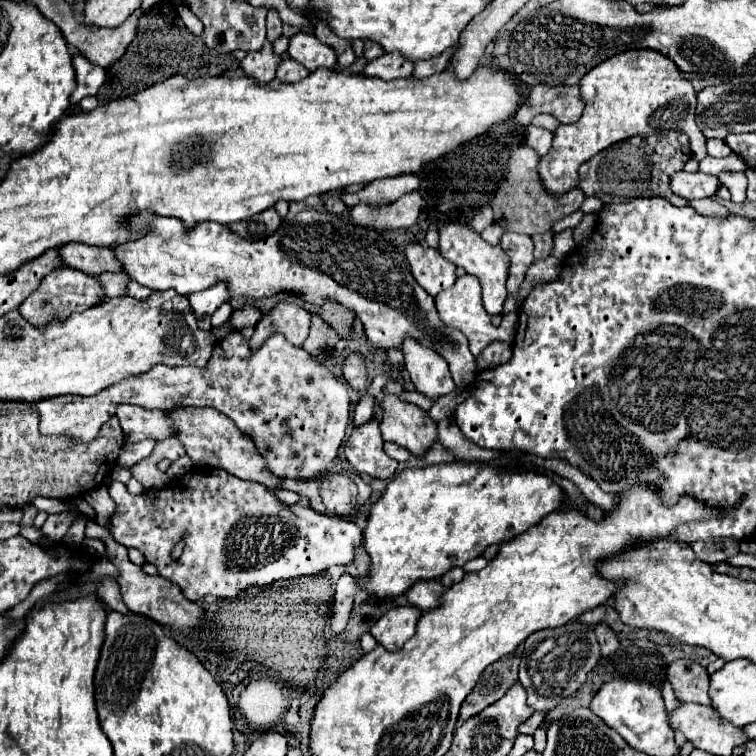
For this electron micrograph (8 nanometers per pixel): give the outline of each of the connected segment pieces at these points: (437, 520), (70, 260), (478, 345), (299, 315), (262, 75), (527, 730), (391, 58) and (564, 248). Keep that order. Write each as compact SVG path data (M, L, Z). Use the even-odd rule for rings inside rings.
M482 462L404 470L392 478L368 514L362 536L372 564L366 582L358 586L374 600L402 596L418 580L438 580L448 570L482 556L490 544L512 540L560 504L560 486L532 470L494 468Z
M66 244L60 250L62 262L74 270L86 272L86 274L102 274L102 272L120 272L122 264L116 258L114 248L88 248L86 244Z
M462 276L454 282L452 288L440 292L436 296L436 308L438 308L438 314L442 318L442 322L446 326L454 326L458 328L460 332L464 332L464 336L468 338L470 342L470 352L474 356L478 356L492 340L498 338L498 330L492 326L490 322L490 316L484 312L484 306L482 306L482 292L480 292L480 282L474 278L474 276Z
M280 302L270 314L260 318L254 336L248 340L248 346L252 352L256 352L272 334L280 332L292 346L302 348L304 340L308 338L310 318L310 312L306 312L300 304Z
M266 40L262 50L248 52L246 58L240 62L240 66L248 76L252 76L264 84L264 82L274 80L280 62L282 62L282 56L276 56L272 50L272 42Z
M532 714L522 726L520 726L520 734L534 734L534 730L542 724L544 714Z
M386 52L376 60L370 60L364 74L366 76L378 76L382 80L396 80L396 78L408 78L412 76L414 62L402 56L400 52Z
M570 228L554 236L552 256L556 256L558 260L562 260L562 258L572 250L572 248L574 248L574 238L572 238L572 230L570 230Z

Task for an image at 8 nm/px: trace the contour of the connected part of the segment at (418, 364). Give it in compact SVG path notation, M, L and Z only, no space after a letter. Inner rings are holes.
M404 340L402 352L404 366L416 392L424 394L430 400L438 400L456 388L448 372L448 364L442 356L422 344L416 344L416 340Z

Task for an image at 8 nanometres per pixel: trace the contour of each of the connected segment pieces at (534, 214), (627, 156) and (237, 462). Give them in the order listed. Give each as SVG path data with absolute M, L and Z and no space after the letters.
M520 146L510 154L510 158L504 166L502 182L496 188L492 200L488 202L490 208L494 210L494 222L500 224L504 230L522 232L522 234L528 234L528 236L540 234L540 232L550 232L554 222L576 212L586 198L578 188L574 188L574 190L570 190L562 196L546 194L542 184L540 184L538 170L536 170L538 160L540 158L536 156L536 152L530 146Z
M666 132L656 136L636 136L628 138L624 142L618 142L598 156L594 160L588 160L580 168L580 190L586 196L596 196L604 204L612 202L628 202L632 198L652 198L660 196L666 198L674 206L688 206L690 202L676 196L670 190L670 176L680 172L684 164L692 158L690 142L684 132Z
M174 408L172 420L176 420L176 430L180 432L178 440L184 444L194 466L220 468L242 480L264 484L270 490L276 490L282 484L282 478L268 470L264 456L256 450L252 440L244 436L236 424L228 420L228 416L216 412L214 408Z

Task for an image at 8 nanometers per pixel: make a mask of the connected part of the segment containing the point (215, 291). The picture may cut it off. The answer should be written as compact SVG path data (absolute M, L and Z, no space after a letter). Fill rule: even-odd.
M216 284L216 288L208 288L204 292L194 292L188 296L190 310L196 318L212 314L226 300L228 300L228 288L224 288L224 284Z

